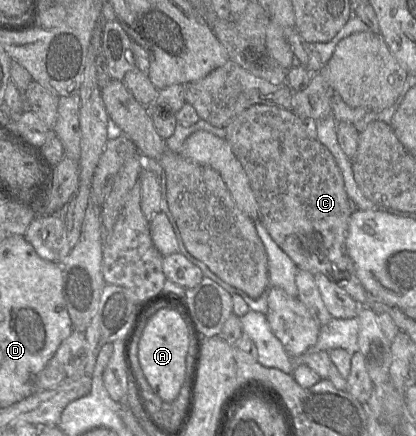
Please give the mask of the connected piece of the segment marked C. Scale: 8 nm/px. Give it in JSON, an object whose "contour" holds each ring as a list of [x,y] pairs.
{"contour":[[[256,104],[226,127],[225,140],[243,167],[259,207],[259,220],[278,247],[300,270],[323,274],[367,305],[367,292],[357,278],[346,251],[346,238],[354,203],[349,198],[342,173],[328,148],[310,138],[304,121],[293,110]]]}

